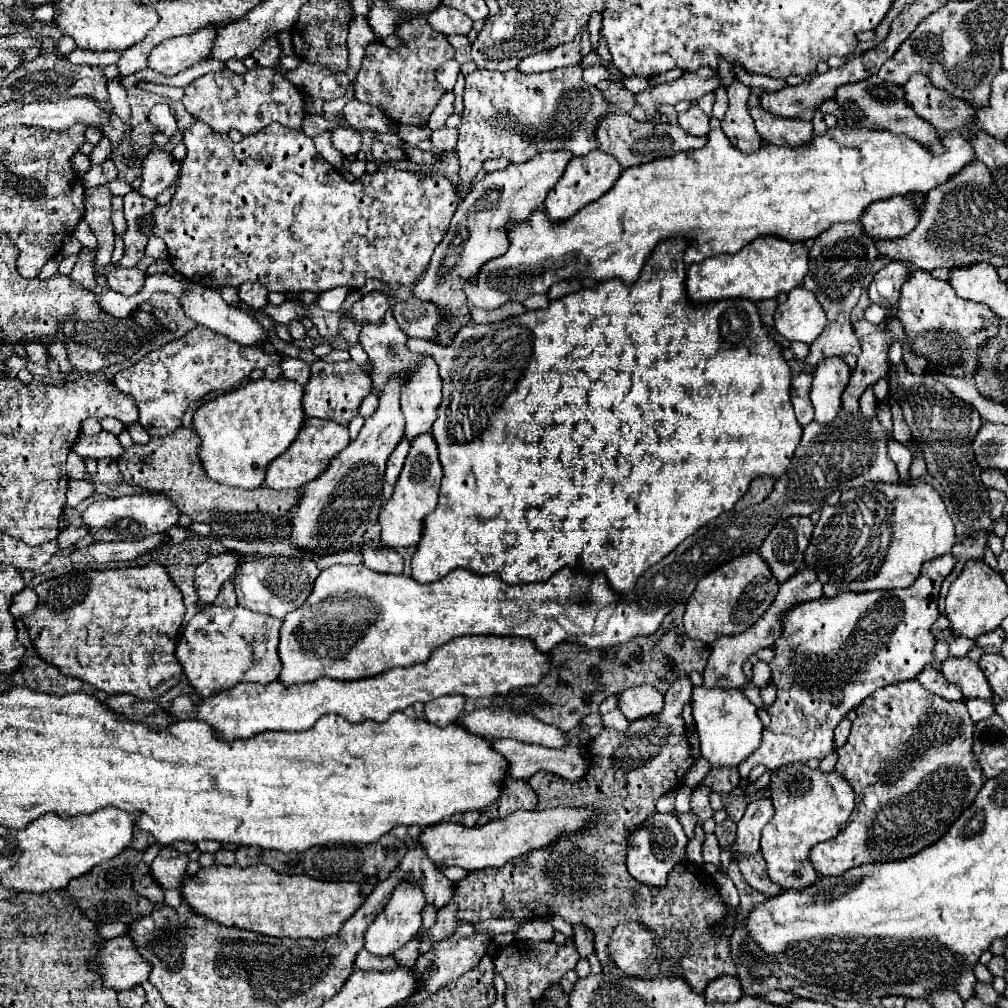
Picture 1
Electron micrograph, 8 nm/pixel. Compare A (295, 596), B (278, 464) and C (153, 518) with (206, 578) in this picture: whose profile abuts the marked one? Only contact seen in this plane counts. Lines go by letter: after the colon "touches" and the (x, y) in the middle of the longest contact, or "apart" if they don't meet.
A: touches (236, 566)
B: apart
C: apart

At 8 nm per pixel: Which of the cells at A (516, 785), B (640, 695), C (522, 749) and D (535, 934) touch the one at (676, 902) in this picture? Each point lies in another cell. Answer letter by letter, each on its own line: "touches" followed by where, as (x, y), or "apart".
A: touches (533, 792)
B: touches (652, 713)
C: touches (564, 776)
D: touches (538, 918)

